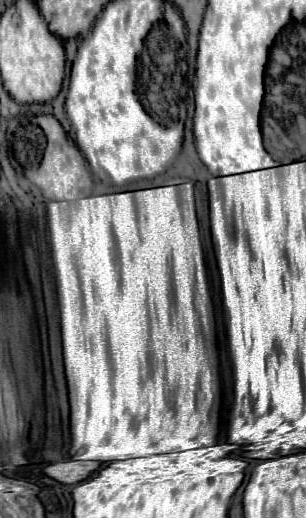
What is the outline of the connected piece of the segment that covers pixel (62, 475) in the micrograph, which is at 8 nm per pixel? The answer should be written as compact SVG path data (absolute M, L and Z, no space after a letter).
M62 460L48 464L44 468L44 474L54 478L60 484L78 484L86 480L92 472L100 468L100 462L78 462L78 460Z

